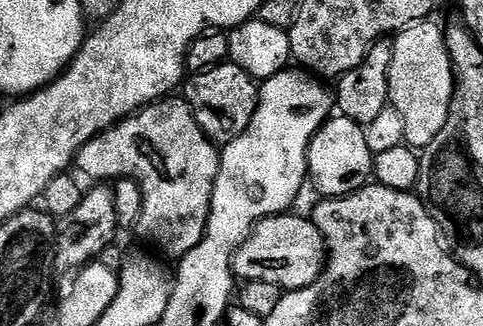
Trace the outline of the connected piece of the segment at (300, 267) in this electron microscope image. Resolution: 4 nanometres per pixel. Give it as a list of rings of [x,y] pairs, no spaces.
[[[285,213],[261,219],[232,255],[232,273],[237,280],[270,281],[285,292],[309,287],[324,272],[326,248],[322,233],[311,218]]]

